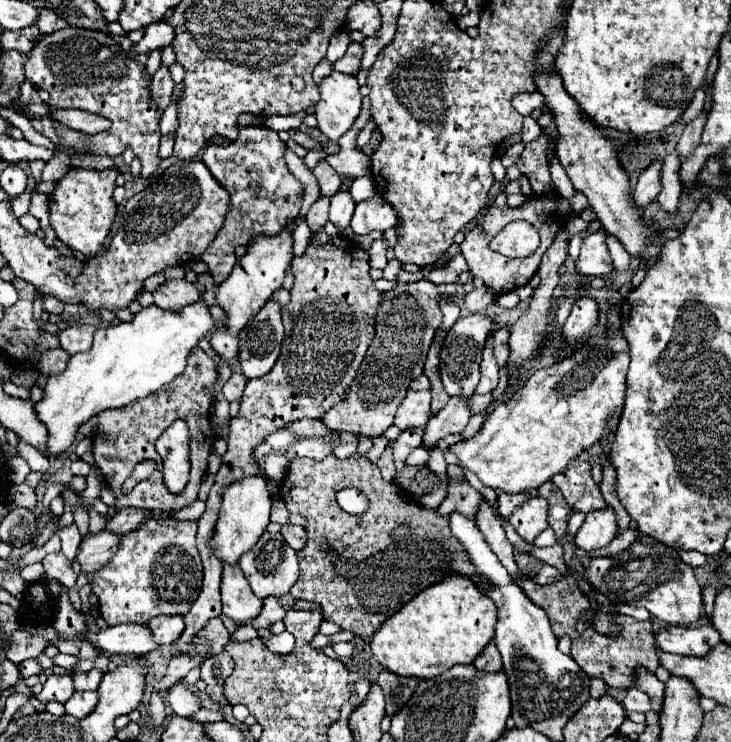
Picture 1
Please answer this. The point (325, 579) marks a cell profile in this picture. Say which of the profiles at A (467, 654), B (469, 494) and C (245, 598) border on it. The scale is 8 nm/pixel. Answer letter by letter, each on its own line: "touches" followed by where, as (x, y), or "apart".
A: touches (419, 592)
B: touches (440, 515)
C: apart

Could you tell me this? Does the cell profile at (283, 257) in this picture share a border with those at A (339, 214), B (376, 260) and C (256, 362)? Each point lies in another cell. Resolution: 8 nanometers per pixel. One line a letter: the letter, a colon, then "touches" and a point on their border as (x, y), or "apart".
A: apart
B: apart
C: touches (245, 325)

